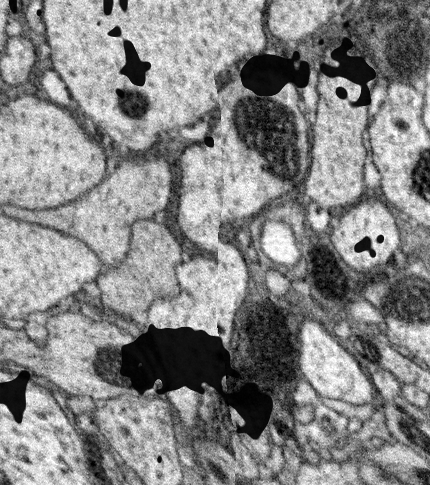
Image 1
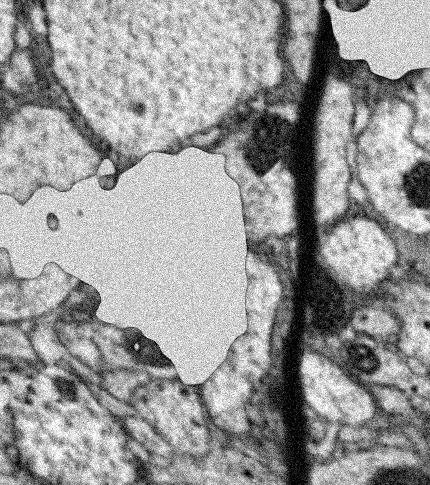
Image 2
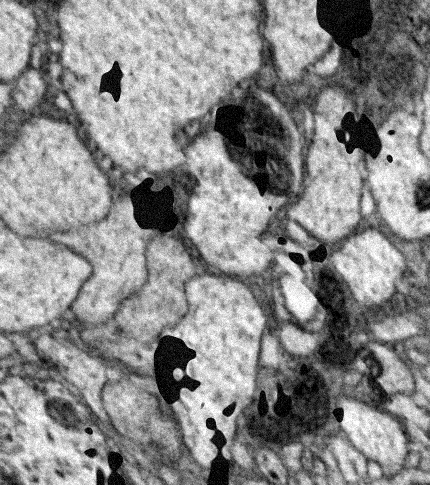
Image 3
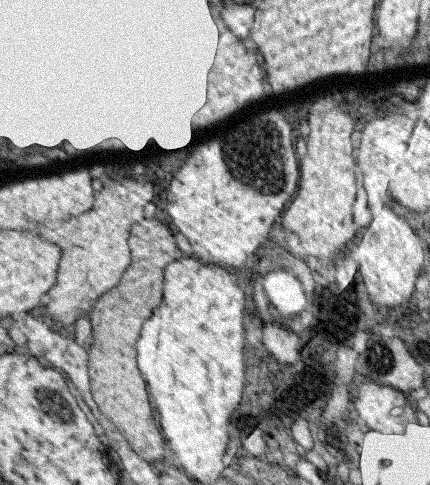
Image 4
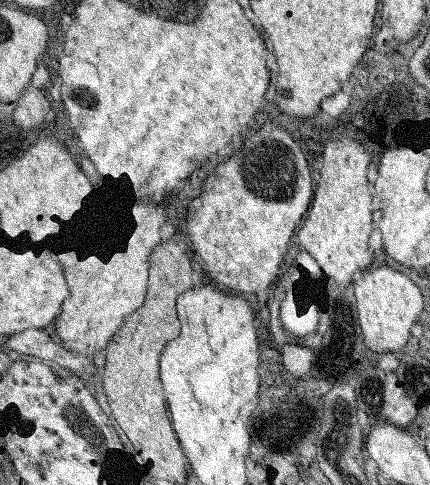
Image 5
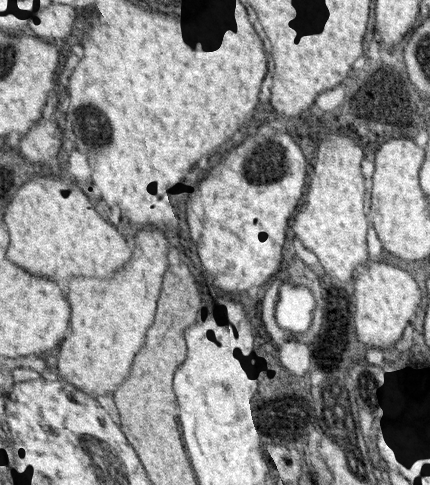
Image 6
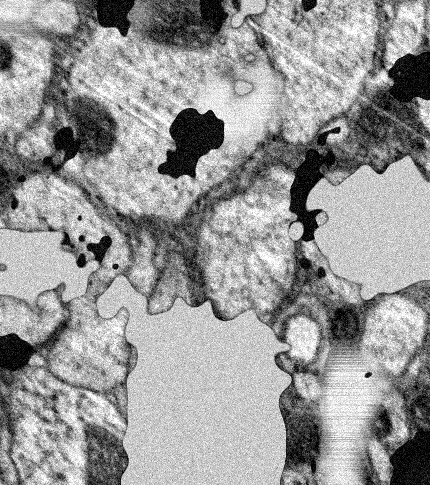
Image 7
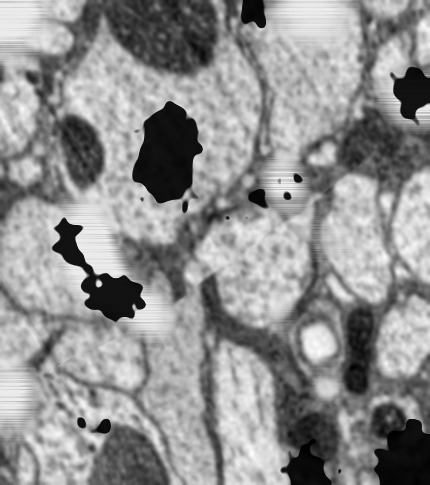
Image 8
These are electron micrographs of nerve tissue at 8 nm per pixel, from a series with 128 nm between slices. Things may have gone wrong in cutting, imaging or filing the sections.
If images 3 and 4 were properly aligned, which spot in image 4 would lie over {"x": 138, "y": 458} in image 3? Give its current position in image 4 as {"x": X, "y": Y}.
{"x": 118, "y": 442}

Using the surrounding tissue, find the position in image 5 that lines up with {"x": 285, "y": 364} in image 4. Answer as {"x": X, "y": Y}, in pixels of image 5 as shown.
{"x": 296, "y": 363}

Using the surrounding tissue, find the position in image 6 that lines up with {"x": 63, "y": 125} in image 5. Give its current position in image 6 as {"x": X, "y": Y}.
{"x": 69, "y": 142}

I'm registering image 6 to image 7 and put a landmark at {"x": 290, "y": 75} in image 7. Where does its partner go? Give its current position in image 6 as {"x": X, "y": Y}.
{"x": 284, "y": 58}

